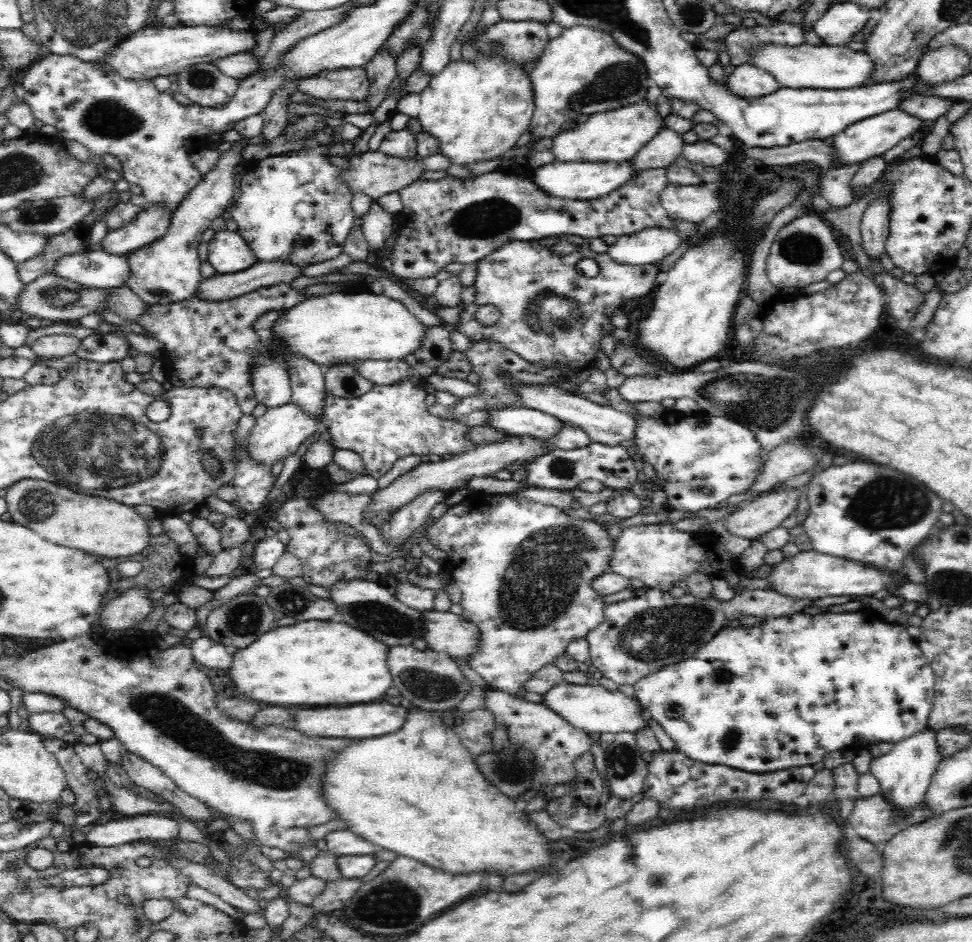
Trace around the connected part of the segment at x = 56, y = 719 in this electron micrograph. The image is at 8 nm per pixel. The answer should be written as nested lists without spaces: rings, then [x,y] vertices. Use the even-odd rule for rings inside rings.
[[[62,712],[30,715],[28,721],[29,729],[41,737],[59,738],[72,746],[80,740],[80,737],[76,737],[73,733],[72,726]]]

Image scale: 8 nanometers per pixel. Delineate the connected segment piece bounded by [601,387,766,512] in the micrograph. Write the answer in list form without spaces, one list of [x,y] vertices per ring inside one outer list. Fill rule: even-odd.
[[[606,387],[601,394],[612,408],[629,412],[636,419],[633,454],[649,462],[655,476],[666,480],[663,491],[667,508],[686,512],[715,508],[732,494],[750,490],[763,472],[766,455],[763,458],[760,455],[760,443],[756,440],[755,432],[739,421],[710,416],[704,412],[686,415],[677,421],[656,420],[638,413],[622,398],[618,389]]]

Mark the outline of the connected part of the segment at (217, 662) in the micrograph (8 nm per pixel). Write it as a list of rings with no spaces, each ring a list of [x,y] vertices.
[[[199,637],[187,643],[191,648],[195,661],[201,666],[224,670],[224,668],[229,668],[232,664],[230,649],[218,642],[214,642],[209,637]]]

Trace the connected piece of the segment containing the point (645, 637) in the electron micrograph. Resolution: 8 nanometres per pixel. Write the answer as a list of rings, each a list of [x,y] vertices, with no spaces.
[[[648,588],[637,597],[605,605],[602,622],[588,631],[585,639],[589,644],[592,668],[598,668],[604,678],[618,686],[634,686],[641,677],[694,656],[694,651],[716,636],[730,620],[740,620],[742,616],[798,613],[813,601],[770,589],[741,591],[731,600],[718,601],[714,595],[702,599],[689,592],[676,598],[668,591]]]

